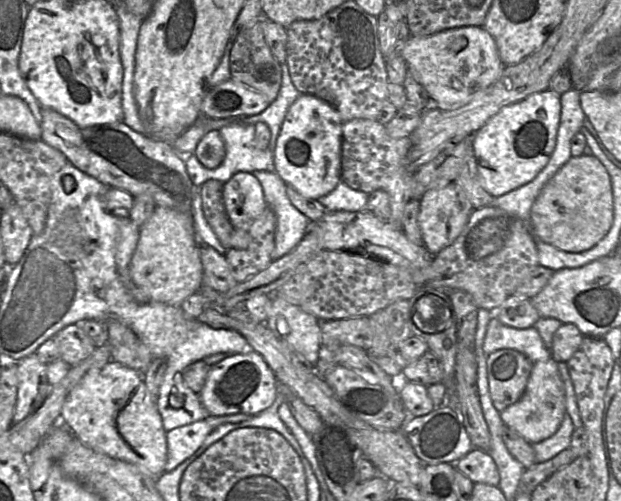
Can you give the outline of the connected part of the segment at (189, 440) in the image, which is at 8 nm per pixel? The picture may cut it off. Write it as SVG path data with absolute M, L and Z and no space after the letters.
M248 414L208 415L202 420L166 431L167 461L165 471L176 468L192 456L202 445L206 436L217 426L223 423L237 423L254 416Z

